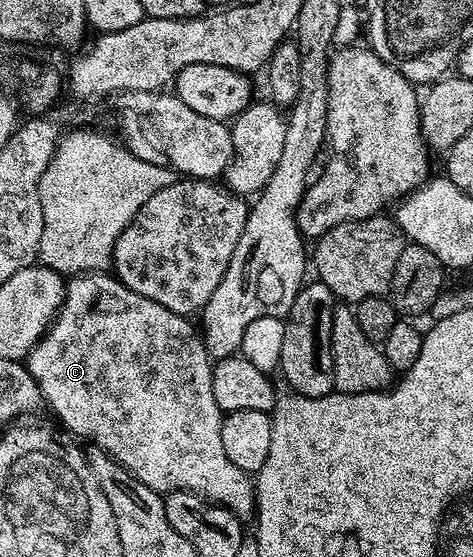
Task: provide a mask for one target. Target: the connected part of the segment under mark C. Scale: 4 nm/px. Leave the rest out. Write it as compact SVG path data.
M84 272L75 274L66 281L63 294L63 305L55 313L55 321L47 328L43 335L31 347L25 357L27 372L33 376L33 382L43 395L44 405L59 415L58 423L72 437L80 441L88 440L100 452L106 452L115 463L120 464L127 472L137 477L142 484L149 486L154 492L166 494L169 492L193 492L213 504L227 508L241 522L247 522L254 517L257 509L255 506L255 485L252 477L242 472L229 458L225 458L225 446L221 446L221 426L224 413L213 402L213 384L211 382L212 357L208 356L207 348L203 345L203 338L198 327L191 325L192 321L181 314L173 314L173 310L165 310L165 306L157 306L157 302L149 302L149 298L141 298L141 294L133 294L114 275L102 272Z

